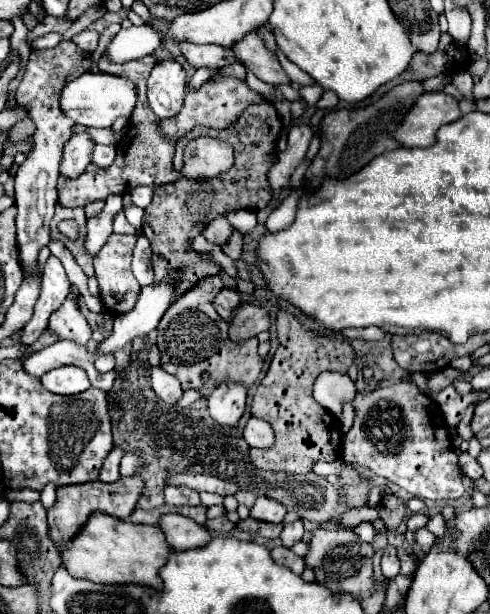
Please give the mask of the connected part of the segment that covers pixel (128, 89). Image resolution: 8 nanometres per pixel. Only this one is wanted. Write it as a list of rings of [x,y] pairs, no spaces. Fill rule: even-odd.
[[[86,72],[78,78],[74,78],[72,82],[68,82],[62,92],[60,92],[60,108],[62,112],[72,118],[78,124],[84,126],[96,126],[96,128],[106,128],[112,126],[112,122],[118,116],[126,116],[130,118],[132,108],[136,104],[136,88],[130,80],[126,78],[118,78],[118,76],[110,76],[110,74],[92,74]]]

